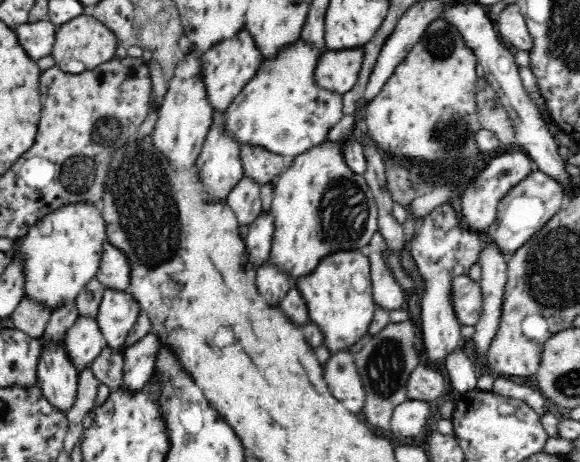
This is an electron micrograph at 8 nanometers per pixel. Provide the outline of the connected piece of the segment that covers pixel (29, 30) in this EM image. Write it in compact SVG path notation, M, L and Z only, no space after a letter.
M49 19L20 25L16 32L21 45L35 61L51 55L58 27Z

